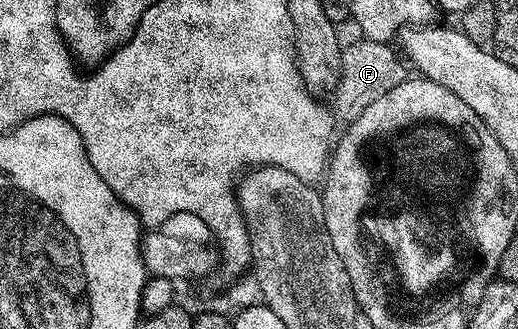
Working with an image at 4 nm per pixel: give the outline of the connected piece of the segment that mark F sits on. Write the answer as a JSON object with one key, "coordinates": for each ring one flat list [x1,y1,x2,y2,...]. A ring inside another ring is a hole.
{"coordinates":[[358,37,355,43,347,42,342,48,340,81,332,96,333,118,337,122,339,119,342,125,354,123,356,117,360,117,360,113,364,113,364,109,372,105,372,101,377,101,378,98,384,97,384,93,396,89,396,85,400,85,406,78,408,78,407,64,390,43,372,41,365,37]]}

